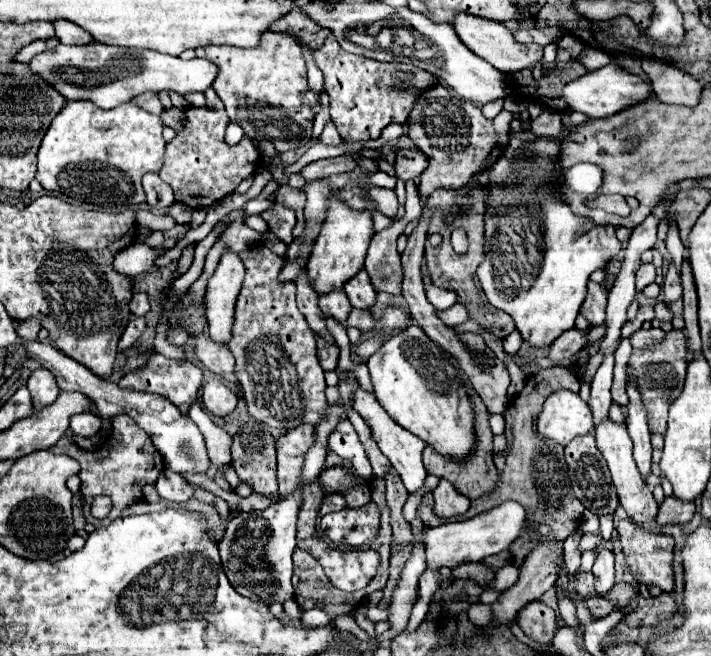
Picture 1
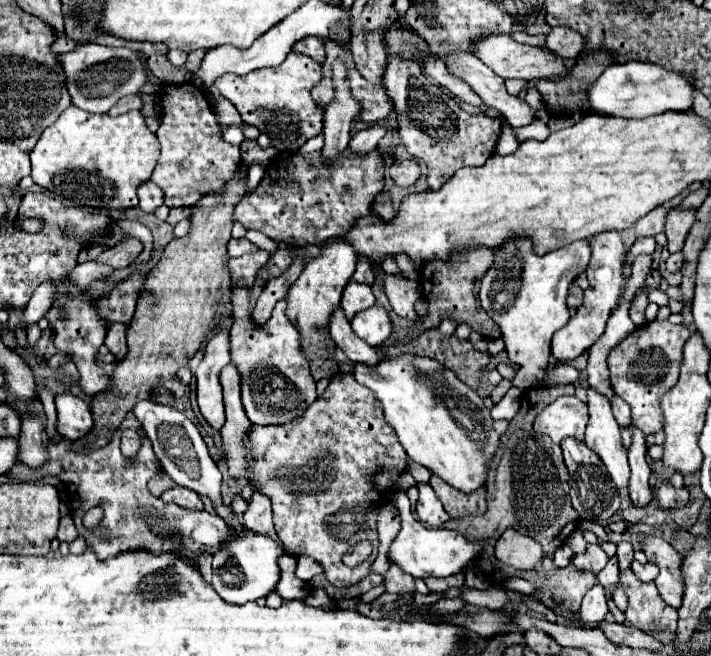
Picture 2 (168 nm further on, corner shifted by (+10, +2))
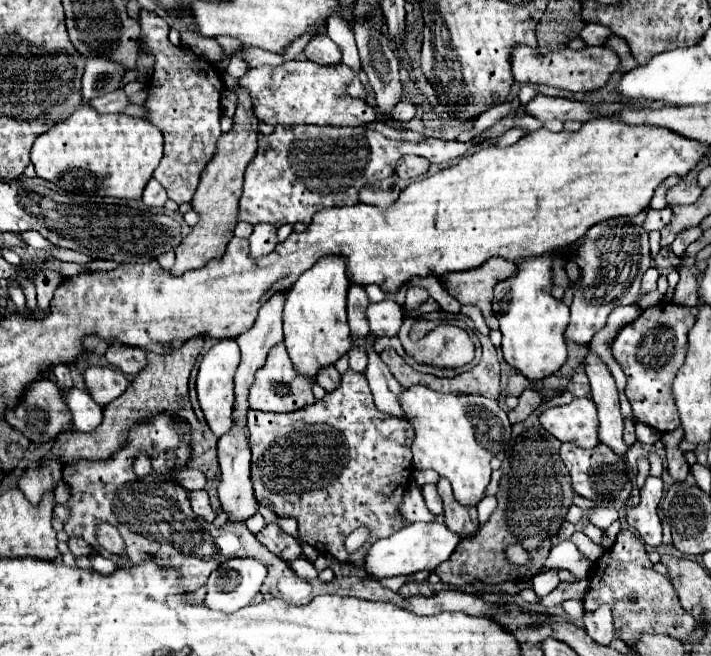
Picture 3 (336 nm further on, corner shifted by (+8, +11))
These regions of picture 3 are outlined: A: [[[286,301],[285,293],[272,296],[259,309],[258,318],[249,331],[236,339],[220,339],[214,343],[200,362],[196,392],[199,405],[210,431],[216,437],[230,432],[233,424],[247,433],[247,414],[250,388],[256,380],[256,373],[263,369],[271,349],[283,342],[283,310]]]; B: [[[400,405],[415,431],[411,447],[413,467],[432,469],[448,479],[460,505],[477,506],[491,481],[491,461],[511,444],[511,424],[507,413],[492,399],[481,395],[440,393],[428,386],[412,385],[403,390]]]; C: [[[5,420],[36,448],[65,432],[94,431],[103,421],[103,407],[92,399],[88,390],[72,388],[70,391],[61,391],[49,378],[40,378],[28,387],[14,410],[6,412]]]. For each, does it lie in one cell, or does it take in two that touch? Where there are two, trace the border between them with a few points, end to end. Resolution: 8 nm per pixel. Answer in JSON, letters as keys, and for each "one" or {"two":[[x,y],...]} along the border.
{"A":{"two":[[235,339],[240,352],[240,359],[233,376],[234,401],[232,421],[234,423]]},"B":"one","C":{"two":[[61,391],[61,396],[71,414],[70,428],[73,432]]}}

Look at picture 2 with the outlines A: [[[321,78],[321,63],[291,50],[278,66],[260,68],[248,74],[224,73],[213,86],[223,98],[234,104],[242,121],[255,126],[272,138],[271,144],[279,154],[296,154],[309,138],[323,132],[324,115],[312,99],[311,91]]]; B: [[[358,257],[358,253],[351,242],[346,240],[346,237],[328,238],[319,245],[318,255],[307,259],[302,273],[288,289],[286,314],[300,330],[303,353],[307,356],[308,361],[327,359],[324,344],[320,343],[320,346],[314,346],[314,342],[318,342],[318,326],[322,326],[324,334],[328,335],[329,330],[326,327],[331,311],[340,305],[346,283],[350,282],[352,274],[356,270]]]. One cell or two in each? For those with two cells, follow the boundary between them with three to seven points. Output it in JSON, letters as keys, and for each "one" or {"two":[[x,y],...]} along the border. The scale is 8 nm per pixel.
{"A":"one","B":"one"}

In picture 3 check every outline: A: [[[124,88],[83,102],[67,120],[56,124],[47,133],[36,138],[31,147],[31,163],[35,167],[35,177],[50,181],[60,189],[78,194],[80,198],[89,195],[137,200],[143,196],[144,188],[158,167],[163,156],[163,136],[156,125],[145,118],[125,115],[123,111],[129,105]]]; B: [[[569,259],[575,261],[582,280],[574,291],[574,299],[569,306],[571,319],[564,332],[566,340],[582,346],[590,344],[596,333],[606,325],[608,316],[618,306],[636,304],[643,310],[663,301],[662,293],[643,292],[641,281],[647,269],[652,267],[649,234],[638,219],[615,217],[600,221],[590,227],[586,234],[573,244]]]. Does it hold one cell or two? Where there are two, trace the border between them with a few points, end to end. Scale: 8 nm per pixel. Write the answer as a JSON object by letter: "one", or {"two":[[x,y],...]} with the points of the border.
{"A":{"two":[[89,102],[88,104],[92,108],[101,113],[122,112]]},"B":"one"}

